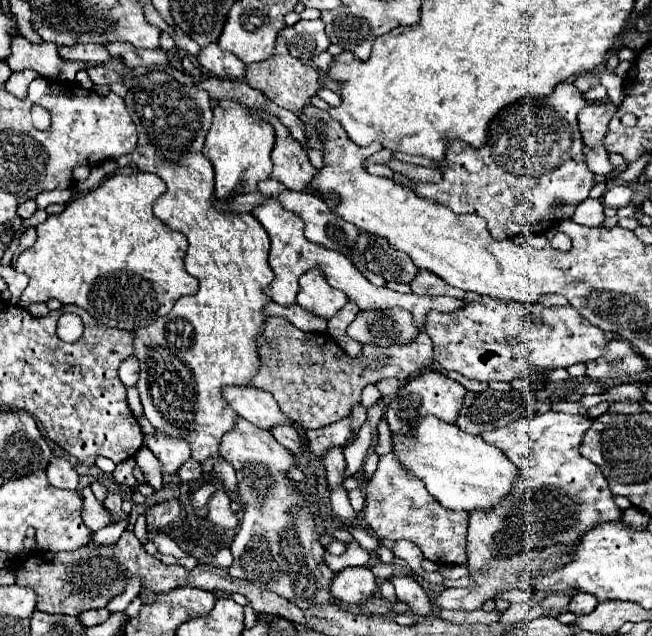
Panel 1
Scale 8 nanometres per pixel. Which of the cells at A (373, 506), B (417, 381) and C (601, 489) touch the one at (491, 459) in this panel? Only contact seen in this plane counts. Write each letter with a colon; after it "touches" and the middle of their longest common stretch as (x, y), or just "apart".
A: touches (425, 487)
B: touches (420, 419)
C: touches (512, 482)

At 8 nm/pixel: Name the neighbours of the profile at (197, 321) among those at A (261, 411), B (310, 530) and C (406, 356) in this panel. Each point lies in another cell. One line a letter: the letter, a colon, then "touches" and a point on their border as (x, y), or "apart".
A: touches (224, 398)
B: touches (222, 436)
C: touches (256, 350)

